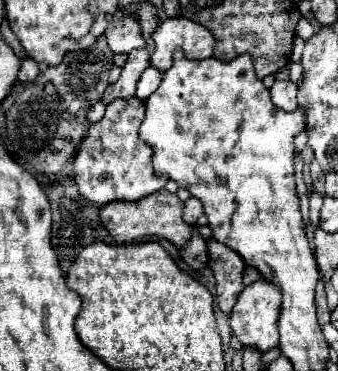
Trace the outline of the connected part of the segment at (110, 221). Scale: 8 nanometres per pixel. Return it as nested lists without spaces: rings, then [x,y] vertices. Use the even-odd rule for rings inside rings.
[[[166,189],[152,193],[150,197],[144,197],[142,201],[112,201],[110,205],[102,205],[100,219],[106,225],[108,233],[114,237],[116,243],[130,243],[138,237],[164,237],[176,247],[184,247],[184,243],[190,239],[192,227],[182,221],[182,201],[168,193]]]

